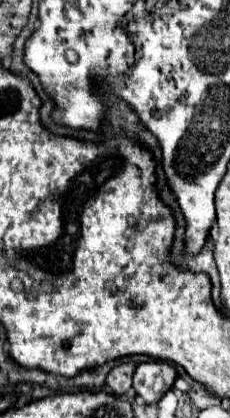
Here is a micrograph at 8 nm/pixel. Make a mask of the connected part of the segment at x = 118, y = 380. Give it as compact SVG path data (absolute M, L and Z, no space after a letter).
M120 363L116 365L110 373L108 373L108 387L112 389L114 395L124 395L132 389L132 375L134 375L134 369L136 369L136 363Z

